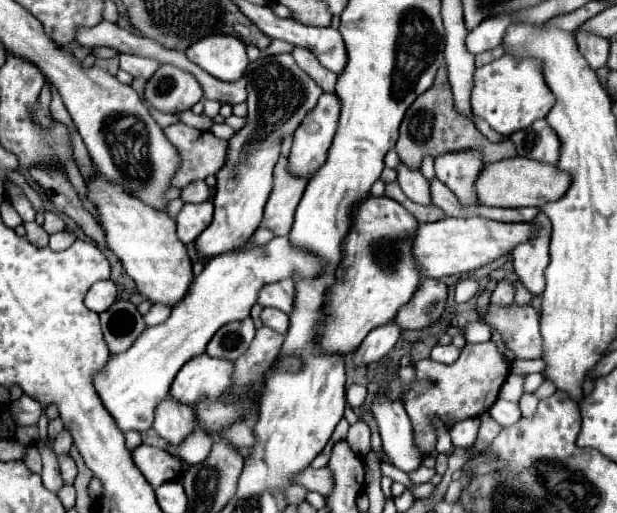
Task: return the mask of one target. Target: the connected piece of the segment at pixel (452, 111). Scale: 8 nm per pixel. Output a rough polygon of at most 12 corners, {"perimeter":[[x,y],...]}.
{"perimeter":[[445,66],[407,110],[395,152],[409,170],[425,156],[481,150],[515,156],[457,112]]}

